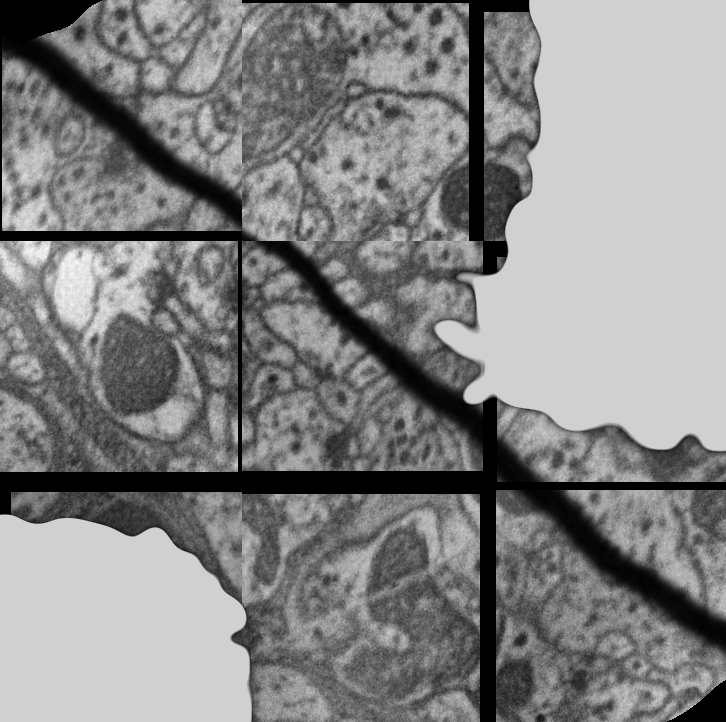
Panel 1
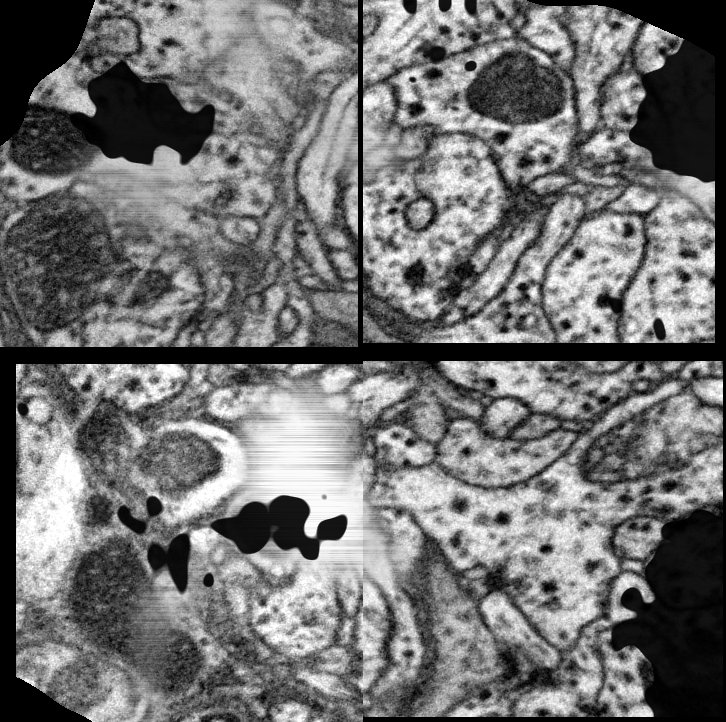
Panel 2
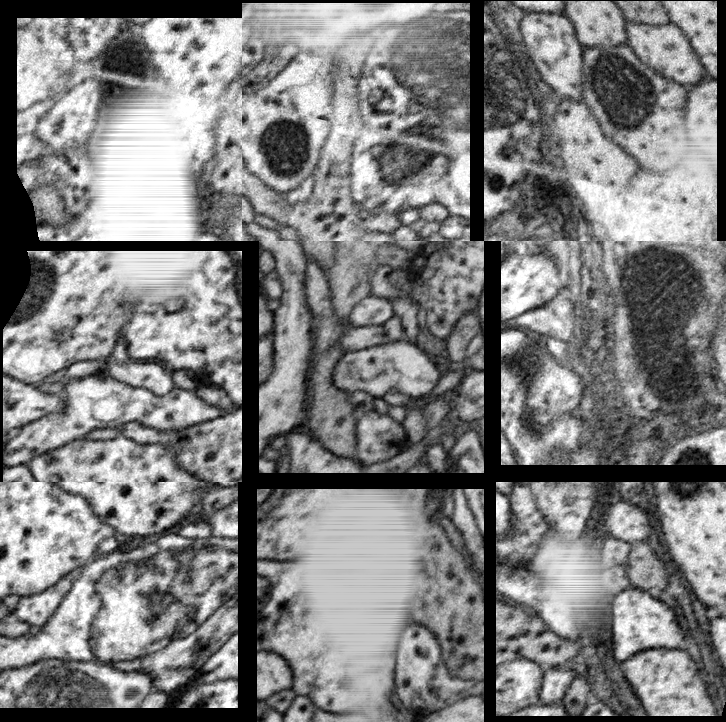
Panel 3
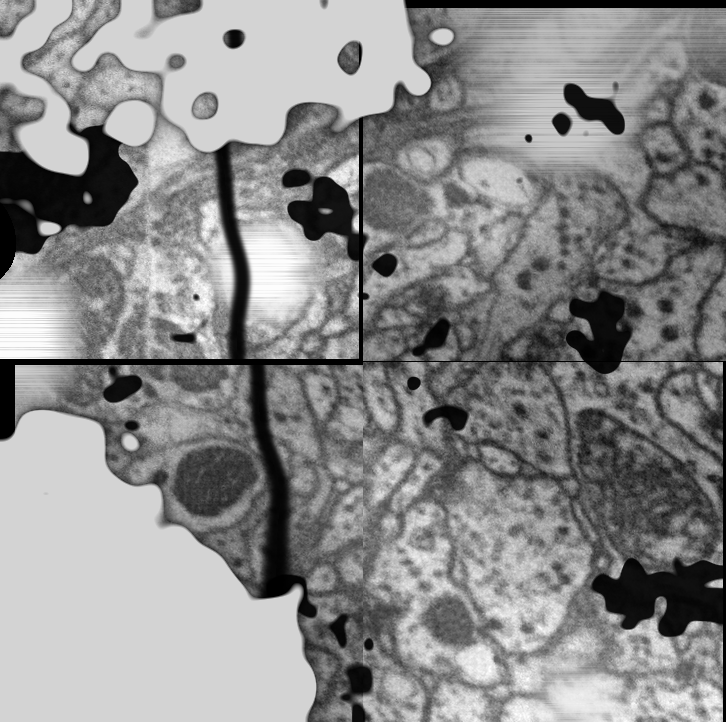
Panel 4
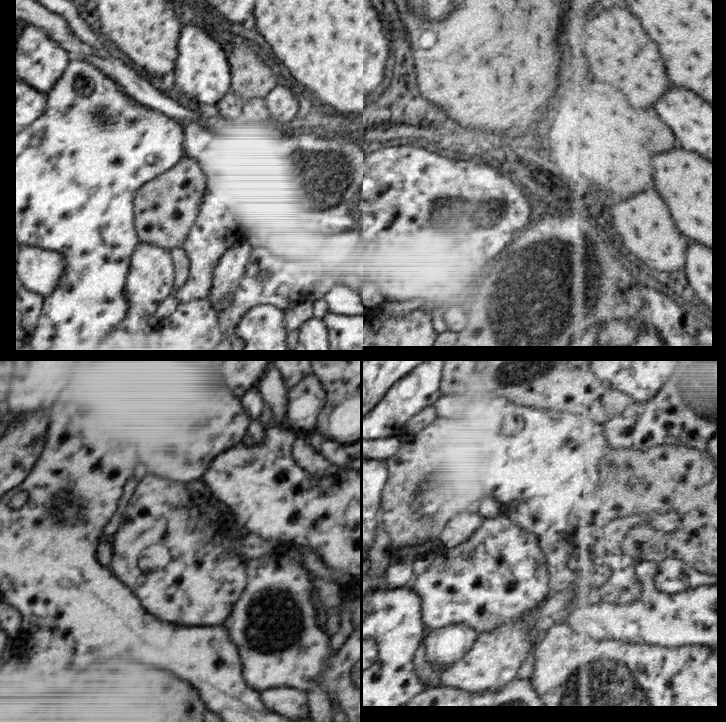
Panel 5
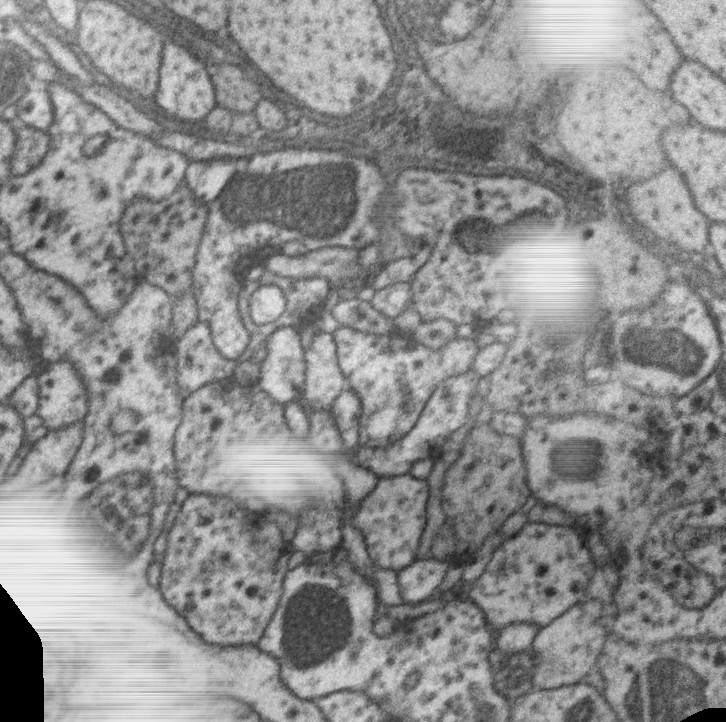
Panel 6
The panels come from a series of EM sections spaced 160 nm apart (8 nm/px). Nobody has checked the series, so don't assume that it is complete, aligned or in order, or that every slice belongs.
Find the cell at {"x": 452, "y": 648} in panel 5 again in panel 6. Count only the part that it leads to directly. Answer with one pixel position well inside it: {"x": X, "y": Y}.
{"x": 513, "y": 639}

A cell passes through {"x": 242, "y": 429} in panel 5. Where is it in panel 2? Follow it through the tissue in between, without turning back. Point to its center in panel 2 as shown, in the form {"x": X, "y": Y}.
{"x": 467, "y": 451}

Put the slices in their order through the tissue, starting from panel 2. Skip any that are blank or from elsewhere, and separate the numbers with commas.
2, 3, 4, 1, 6, 5

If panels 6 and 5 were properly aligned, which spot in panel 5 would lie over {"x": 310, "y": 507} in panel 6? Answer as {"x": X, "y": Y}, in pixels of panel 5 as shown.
{"x": 270, "y": 498}

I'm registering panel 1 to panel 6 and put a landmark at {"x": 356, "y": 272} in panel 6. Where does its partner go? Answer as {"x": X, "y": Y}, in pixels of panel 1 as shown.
{"x": 218, "y": 362}

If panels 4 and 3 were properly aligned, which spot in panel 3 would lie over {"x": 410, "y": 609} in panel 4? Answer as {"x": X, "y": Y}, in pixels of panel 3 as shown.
{"x": 108, "y": 383}

